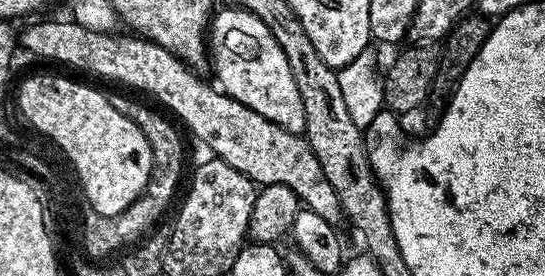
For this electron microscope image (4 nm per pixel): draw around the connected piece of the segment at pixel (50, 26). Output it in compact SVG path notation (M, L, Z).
M66 19L39 20L29 25L24 32L18 33L18 47L28 48L43 60L56 60L67 68L92 72L107 80L120 80L127 88L148 92L153 99L164 104L162 107L184 129L187 127L211 151L208 153L233 166L233 170L241 170L241 174L248 176L256 186L289 186L298 194L302 207L321 214L321 218L330 224L339 226L344 223L341 202L329 178L325 178L325 170L321 170L321 162L317 162L317 154L313 154L306 135L285 130L218 87L210 88L199 77L202 75L196 74L182 60L176 59L171 52L152 40L133 34L119 37L111 32L89 30L75 23L74 19Z

